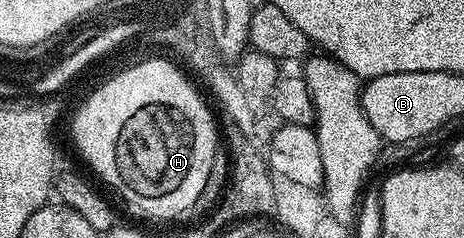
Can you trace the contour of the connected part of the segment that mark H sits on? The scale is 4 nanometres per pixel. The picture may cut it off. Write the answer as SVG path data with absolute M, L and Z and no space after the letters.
M149 58L146 62L137 62L126 70L118 72L114 78L109 78L98 90L93 90L85 98L85 103L77 110L73 118L73 142L77 145L79 153L85 157L85 162L110 186L113 190L121 193L125 202L130 202L137 210L150 214L153 218L177 218L184 215L195 204L199 192L203 192L203 184L207 184L207 176L211 176L211 164L215 160L215 152L219 148L217 142L217 126L213 123L213 114L209 111L207 103L201 99L201 94L168 62L165 58Z

